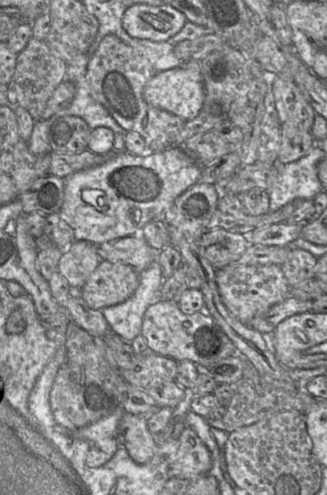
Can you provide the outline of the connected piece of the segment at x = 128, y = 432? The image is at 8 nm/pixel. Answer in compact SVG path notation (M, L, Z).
M124 413L120 420L117 439L133 461L149 461L156 452L156 436L148 429L148 415Z

